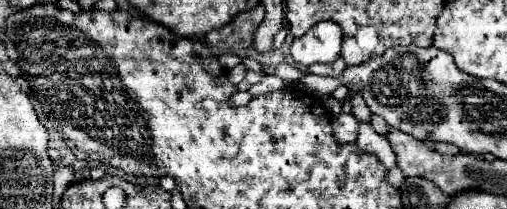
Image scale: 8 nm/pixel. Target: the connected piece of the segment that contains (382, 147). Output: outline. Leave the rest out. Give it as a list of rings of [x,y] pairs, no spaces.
[[[359,122],[359,134],[357,134],[355,144],[359,146],[359,150],[375,154],[379,158],[379,162],[383,162],[383,166],[387,166],[387,168],[395,166],[395,154],[391,150],[389,142],[385,142],[385,138],[379,136],[369,122]]]

